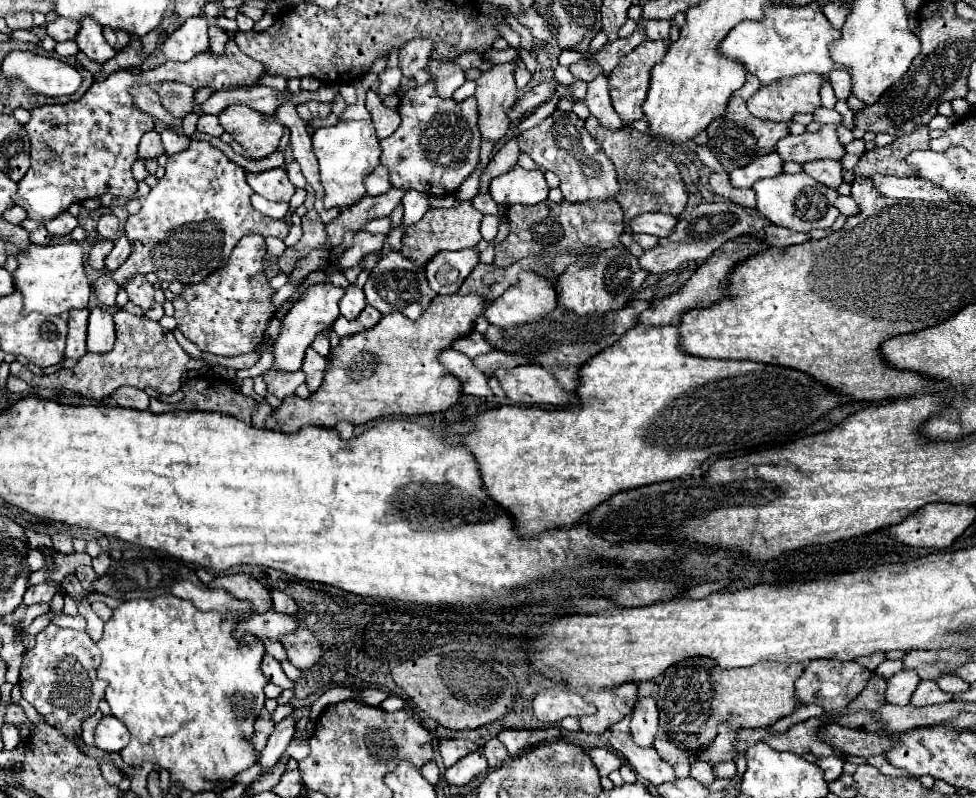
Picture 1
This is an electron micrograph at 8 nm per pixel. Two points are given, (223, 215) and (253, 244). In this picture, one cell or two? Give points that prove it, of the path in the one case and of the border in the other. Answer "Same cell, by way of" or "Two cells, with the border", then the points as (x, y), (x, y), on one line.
Two cells, with the border (208, 277), (208, 275), (220, 270), (224, 263), (228, 262), (233, 248), (240, 242), (240, 239), (253, 234), (258, 234), (265, 238)

